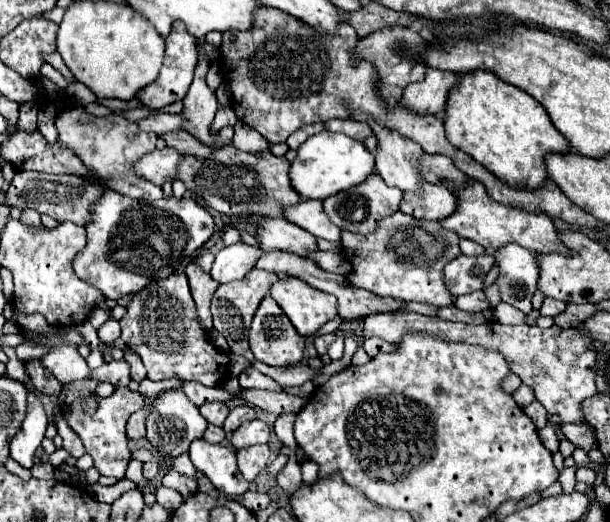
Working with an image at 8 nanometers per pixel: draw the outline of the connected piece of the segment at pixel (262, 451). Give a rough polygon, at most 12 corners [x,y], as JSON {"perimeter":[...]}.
{"perimeter":[[268,444],[238,450],[238,468],[252,482],[266,468]]}

